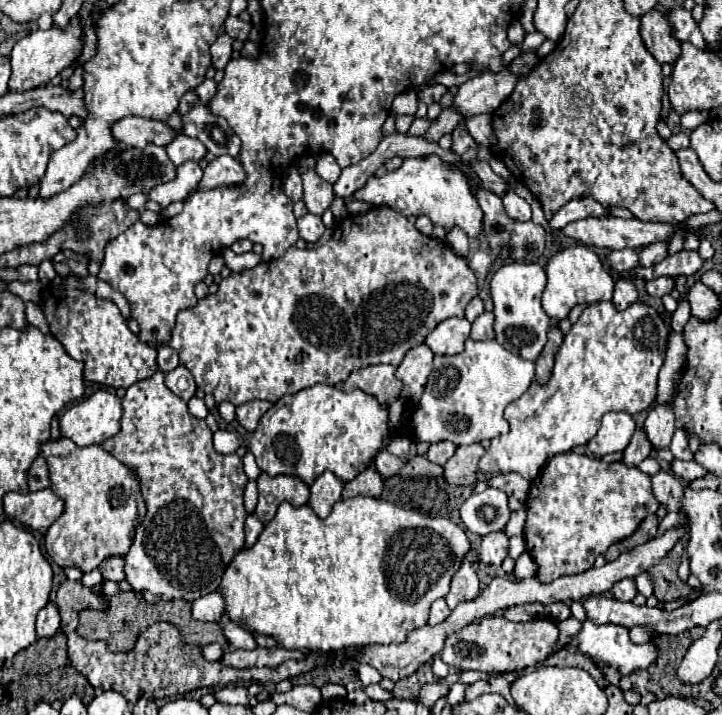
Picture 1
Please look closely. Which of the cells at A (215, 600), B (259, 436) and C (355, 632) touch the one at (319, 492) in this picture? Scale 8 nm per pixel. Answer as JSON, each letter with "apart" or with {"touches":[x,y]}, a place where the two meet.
{"A":"apart","B":{"touches":[328,470]},"C":{"touches":[318,515]}}

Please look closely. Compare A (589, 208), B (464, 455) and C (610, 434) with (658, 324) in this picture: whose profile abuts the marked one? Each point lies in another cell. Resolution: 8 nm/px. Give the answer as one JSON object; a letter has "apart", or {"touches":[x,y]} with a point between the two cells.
{"A":"apart","B":{"touches":[479,460]},"C":{"touches":[602,419]}}

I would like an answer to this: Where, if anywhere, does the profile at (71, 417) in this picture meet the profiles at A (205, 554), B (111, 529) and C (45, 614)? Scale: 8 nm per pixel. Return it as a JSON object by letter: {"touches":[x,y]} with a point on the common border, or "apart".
{"A":{"touches":[119,423]},"B":{"touches":[77,444]},"C":"apart"}

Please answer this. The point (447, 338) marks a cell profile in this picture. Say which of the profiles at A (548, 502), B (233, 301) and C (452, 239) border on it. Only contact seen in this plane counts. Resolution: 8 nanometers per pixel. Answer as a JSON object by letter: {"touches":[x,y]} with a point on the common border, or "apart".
{"A":"apart","B":{"touches":[441,322]},"C":"apart"}

